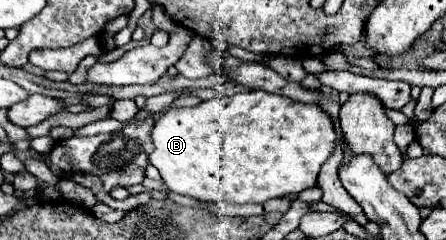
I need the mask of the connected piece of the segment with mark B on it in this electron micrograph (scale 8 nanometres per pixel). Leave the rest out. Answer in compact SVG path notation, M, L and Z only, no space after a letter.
M252 90L234 96L220 96L194 108L168 108L152 128L154 152L150 154L150 164L158 168L164 184L176 194L212 202L258 204L312 188L320 166L334 148L334 140L336 134L332 120L316 104L300 104L278 94Z

